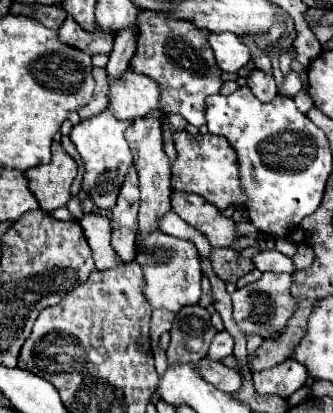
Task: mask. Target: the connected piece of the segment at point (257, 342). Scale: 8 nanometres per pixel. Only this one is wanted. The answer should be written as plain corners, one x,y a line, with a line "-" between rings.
248,335
247,336
247,350
248,356
246,357
246,367
250,367
252,363
252,357
254,357
254,351
263,343
264,339
260,335

